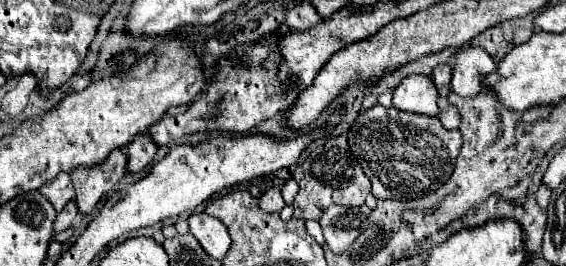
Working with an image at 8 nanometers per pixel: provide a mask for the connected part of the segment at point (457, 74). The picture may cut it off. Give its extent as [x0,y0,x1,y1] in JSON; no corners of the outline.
[452,47,496,97]

